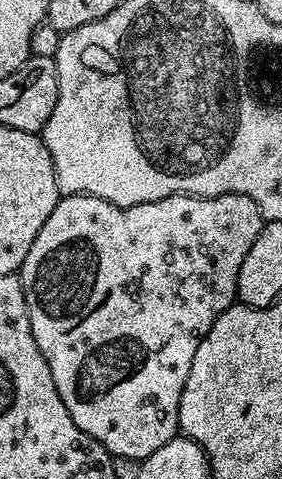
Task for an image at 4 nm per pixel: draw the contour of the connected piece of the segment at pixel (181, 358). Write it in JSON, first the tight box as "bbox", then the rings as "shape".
{"bbox":[17,195,264,461],"shape":[[[65,195],[60,198],[53,213],[49,213],[49,221],[41,225],[37,241],[33,241],[33,246],[29,248],[29,257],[25,257],[17,272],[23,282],[29,325],[33,329],[37,349],[41,349],[49,365],[49,373],[53,373],[53,385],[57,385],[57,393],[61,393],[65,409],[69,409],[73,421],[77,421],[77,429],[89,433],[89,437],[96,439],[111,456],[142,461],[149,457],[149,453],[157,453],[165,441],[175,438],[179,431],[181,393],[185,389],[185,381],[189,381],[189,365],[193,365],[197,345],[201,345],[217,316],[236,302],[241,261],[245,261],[245,253],[253,249],[253,241],[257,241],[264,222],[255,202],[244,195],[218,195],[208,199],[200,199],[198,195],[170,195],[132,207],[119,207],[92,195]]]}

